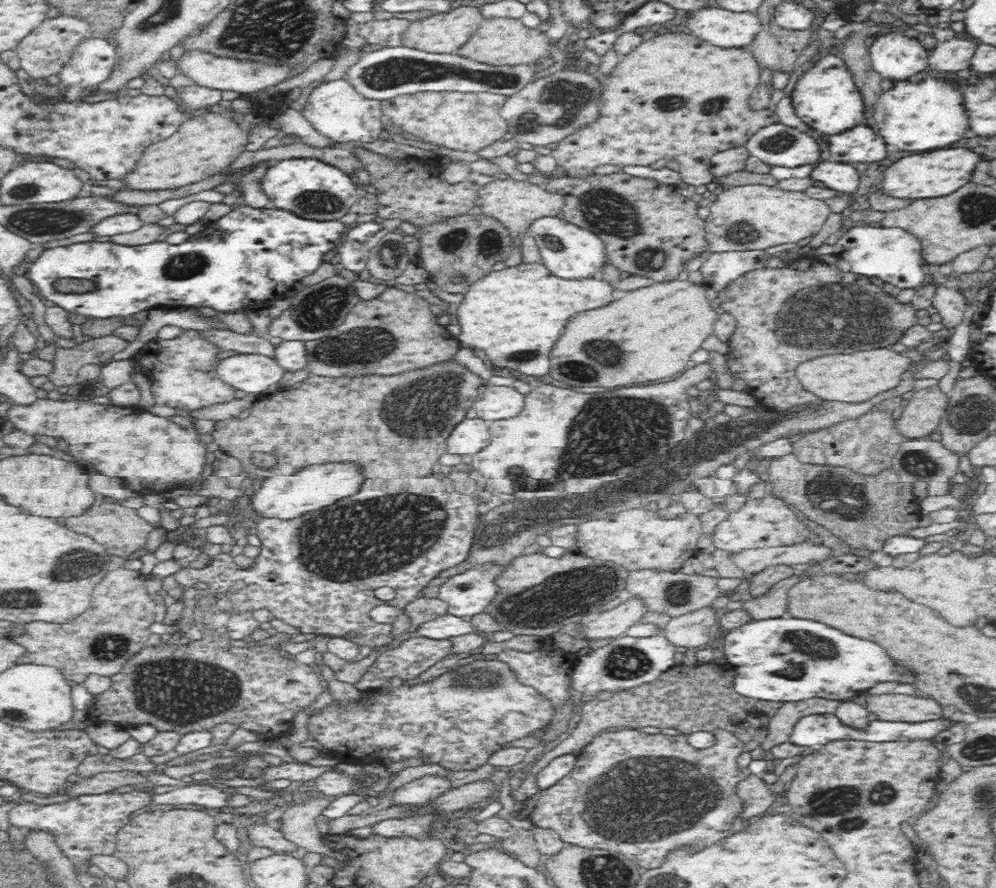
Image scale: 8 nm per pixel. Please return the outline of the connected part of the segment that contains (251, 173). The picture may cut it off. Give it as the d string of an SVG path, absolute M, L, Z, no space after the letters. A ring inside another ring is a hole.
M260 162L232 181L232 186L240 192L246 206L251 208L276 208L275 203L268 198L268 195L264 193L264 187L262 187L262 178L273 164L273 162Z

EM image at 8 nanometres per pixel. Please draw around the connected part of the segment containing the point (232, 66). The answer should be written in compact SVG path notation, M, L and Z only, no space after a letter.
M186 50L178 59L181 74L189 77L196 85L220 91L232 91L242 96L248 96L260 90L271 90L290 78L290 72L296 70L294 66L272 65L264 62L250 62L250 60L236 60L236 58L214 57L200 50Z

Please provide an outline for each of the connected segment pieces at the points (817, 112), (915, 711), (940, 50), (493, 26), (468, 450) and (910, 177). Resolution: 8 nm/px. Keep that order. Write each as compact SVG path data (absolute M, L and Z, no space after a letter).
M830 54L816 60L812 69L796 80L792 96L794 114L811 129L828 134L840 134L864 122L864 100L855 85L853 75L849 72L842 56Z
M866 692L864 698L863 707L878 720L916 723L944 718L943 706L926 696Z
M964 38L937 41L935 47L929 49L928 69L937 74L946 74L971 68L976 48L974 42Z
M484 17L476 27L472 36L457 50L459 56L474 60L474 62L492 66L516 66L518 64L534 64L540 58L550 56L550 48L554 44L539 29L528 28L521 19L504 17Z
M476 417L475 419L463 418L451 429L447 436L445 451L452 454L475 455L490 442L489 422Z
M944 148L944 150L926 152L926 154L906 156L906 158L892 162L884 170L884 176L878 184L878 188L875 189L883 192L886 196L912 198L912 200L946 196L970 180L976 162L978 162L978 156L966 148Z

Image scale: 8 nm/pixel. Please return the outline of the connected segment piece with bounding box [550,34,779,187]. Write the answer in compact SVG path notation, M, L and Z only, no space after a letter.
M666 34L646 40L624 56L614 72L608 76L597 74L603 86L604 98L599 104L602 118L593 126L562 140L550 154L570 177L588 175L604 164L648 166L657 160L676 160L681 165L682 181L704 186L712 182L713 176L744 169L750 155L744 147L746 140L760 128L779 122L776 112L770 109L760 112L749 109L750 92L754 93L754 88L760 86L758 70L754 56L746 48L714 48L690 34Z

